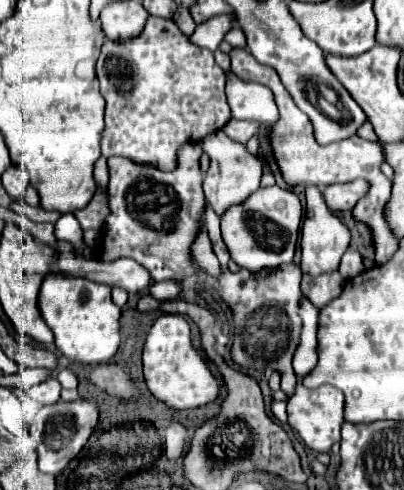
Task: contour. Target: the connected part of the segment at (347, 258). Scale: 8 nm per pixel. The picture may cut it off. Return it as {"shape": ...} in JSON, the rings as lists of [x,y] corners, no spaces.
{"shape":[[[348,248],[348,250],[341,258],[340,266],[338,269],[342,277],[348,281],[348,279],[354,278],[364,270],[365,267],[360,253],[351,248]]]}

